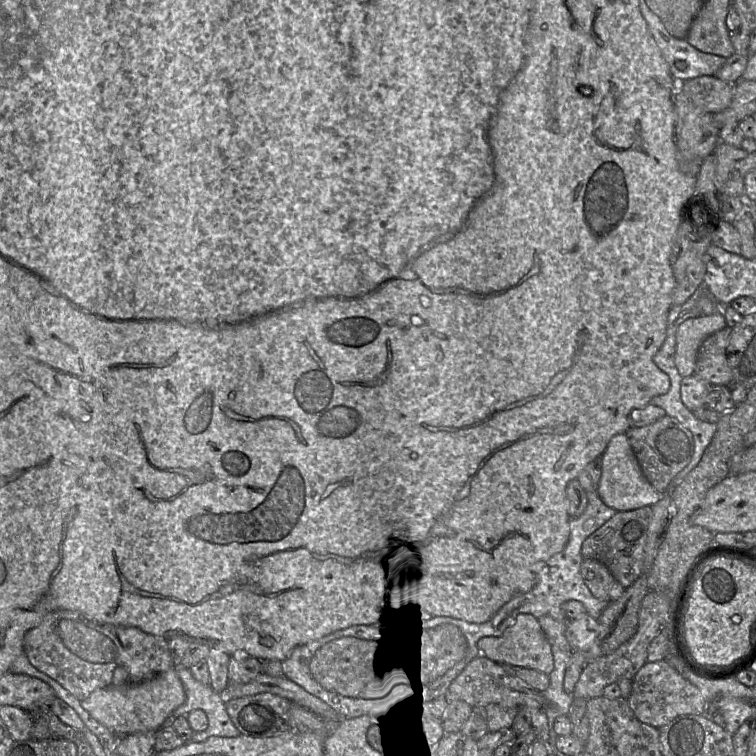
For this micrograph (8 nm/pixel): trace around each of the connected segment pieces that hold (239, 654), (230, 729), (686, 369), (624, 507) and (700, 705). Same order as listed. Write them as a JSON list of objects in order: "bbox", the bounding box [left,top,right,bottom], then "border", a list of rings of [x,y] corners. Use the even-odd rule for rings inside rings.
[{"bbox":[229,650,284,684],"border":[[[242,650],[233,652],[229,672],[231,684],[246,684],[261,674],[284,675],[282,662],[280,660],[259,660]]]},{"bbox":[164,665,244,741],"border":[[[176,665],[178,675],[184,685],[186,699],[166,720],[164,724],[172,724],[176,718],[189,712],[202,709],[206,712],[209,726],[205,731],[195,732],[192,741],[205,741],[210,737],[234,737],[244,735],[233,724],[228,712],[224,696],[214,690],[210,684],[196,680],[189,668]]]},{"bbox":[675,311,726,378],"border":[[[722,311],[689,318],[679,326],[675,364],[683,378],[694,375],[698,353],[704,340],[726,326],[726,318]]]},{"bbox":[598,433,662,511],"border":[[[626,433],[614,436],[602,457],[603,472],[598,493],[607,506],[617,511],[629,511],[653,506],[660,501],[662,493],[657,491],[645,477]]]},{"bbox":[631,662,708,728],"border":[[[648,662],[632,681],[631,701],[647,724],[662,728],[681,716],[706,713],[708,701],[700,689],[669,662]]]}]

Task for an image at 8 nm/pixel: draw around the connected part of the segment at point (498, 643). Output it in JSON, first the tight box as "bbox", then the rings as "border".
{"bbox":[481,614,557,676],"border":[[[520,614],[503,636],[483,638],[481,646],[484,655],[499,664],[534,669],[548,676],[557,668],[557,651],[547,639],[538,618],[530,614]]]}

